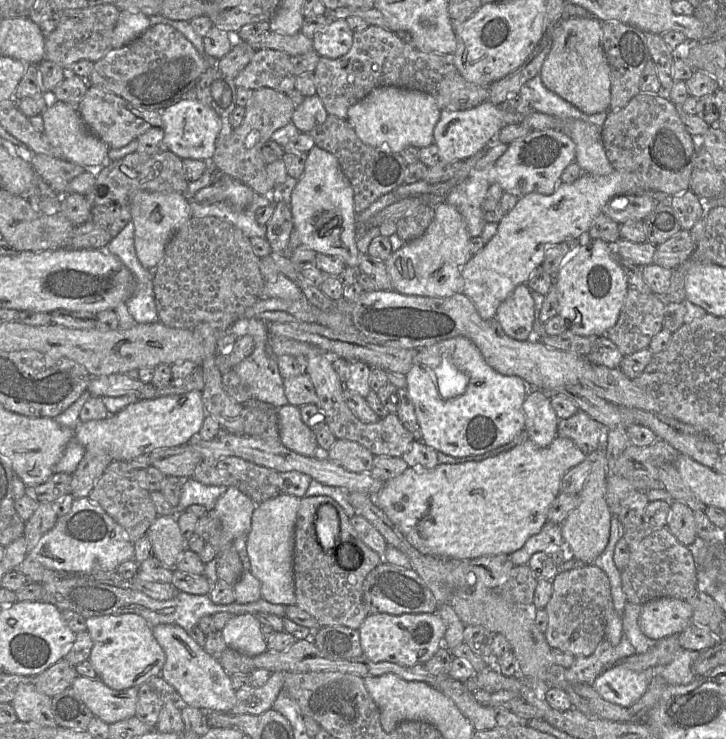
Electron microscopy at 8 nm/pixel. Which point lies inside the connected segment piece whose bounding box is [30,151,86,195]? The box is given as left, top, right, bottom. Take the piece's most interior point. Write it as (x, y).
(56, 172)

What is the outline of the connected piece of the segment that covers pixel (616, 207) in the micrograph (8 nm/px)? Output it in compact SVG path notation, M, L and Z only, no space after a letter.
M645 193L613 196L604 206L602 213L608 215L618 224L628 221L644 220L656 206L651 196Z

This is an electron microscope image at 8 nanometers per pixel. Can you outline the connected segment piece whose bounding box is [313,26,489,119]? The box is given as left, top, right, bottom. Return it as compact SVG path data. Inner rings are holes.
M369 26L362 32L354 33L351 49L337 59L320 57L313 72L316 84L316 95L319 96L329 115L347 119L348 109L365 98L373 89L382 86L394 86L418 90L433 96L440 110L463 111L477 106L488 99L489 86L480 86L467 81L455 65L454 54L417 50L405 42L396 33L379 26Z

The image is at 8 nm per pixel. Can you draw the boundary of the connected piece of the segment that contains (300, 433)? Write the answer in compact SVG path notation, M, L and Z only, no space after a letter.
M284 405L277 409L279 438L289 450L307 457L327 457L321 452L314 431L301 418L299 407Z

